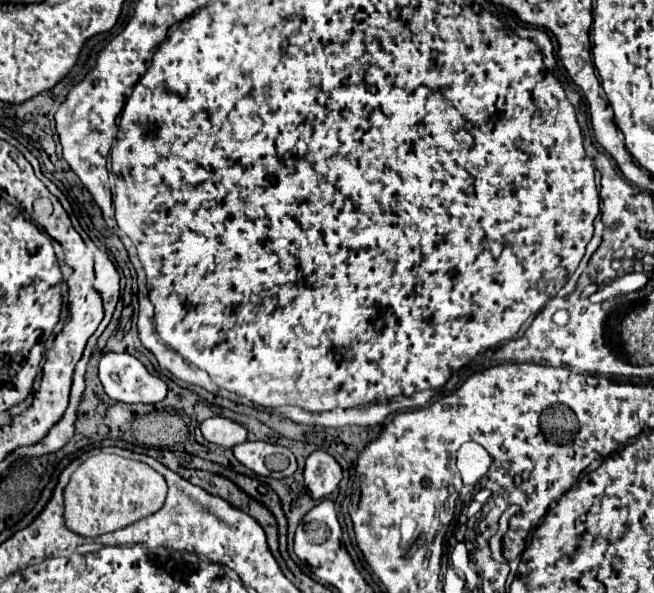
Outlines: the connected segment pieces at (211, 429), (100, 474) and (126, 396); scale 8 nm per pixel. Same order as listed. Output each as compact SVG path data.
M210 417L202 425L202 435L222 447L234 447L246 441L246 429L226 417Z
M98 453L84 461L64 489L64 527L82 537L98 537L128 527L156 513L166 499L168 485L150 465L113 453Z
M108 351L98 363L98 379L110 399L124 403L160 403L166 383L148 373L142 361L130 353Z

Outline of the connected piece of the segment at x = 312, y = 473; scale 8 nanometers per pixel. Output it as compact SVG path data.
M314 451L306 459L304 481L310 495L318 501L338 487L338 483L342 481L342 467L336 463L332 455L324 451Z

